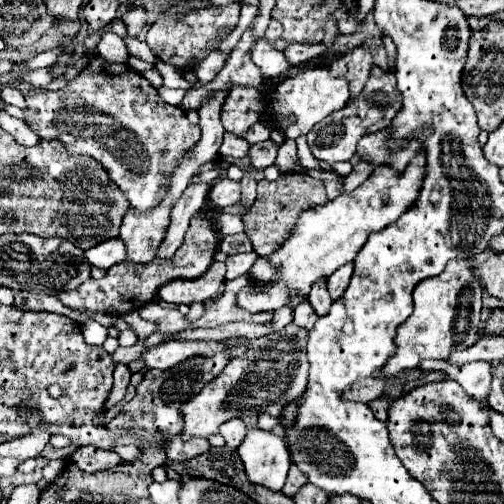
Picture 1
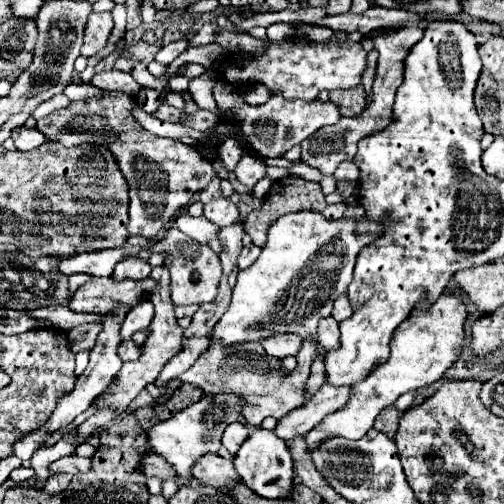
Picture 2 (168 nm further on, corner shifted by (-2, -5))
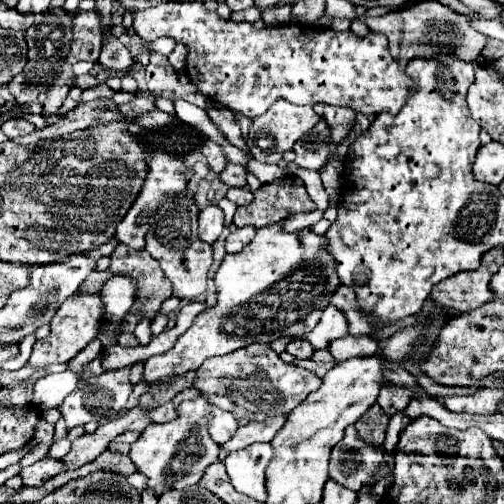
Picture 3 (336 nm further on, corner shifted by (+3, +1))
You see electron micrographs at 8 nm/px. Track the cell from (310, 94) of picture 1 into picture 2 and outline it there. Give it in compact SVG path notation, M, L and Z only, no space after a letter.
M218 81L214 85L214 99L218 103L218 109L226 115L232 115L246 141L254 149L254 153L262 159L270 157L282 157L290 147L302 143L308 135L318 131L324 125L334 125L340 119L340 111L336 111L334 103L322 103L322 101L312 101L312 103L300 103L300 99L294 101L284 101L278 95L272 95L264 105L248 105L236 87L232 83Z

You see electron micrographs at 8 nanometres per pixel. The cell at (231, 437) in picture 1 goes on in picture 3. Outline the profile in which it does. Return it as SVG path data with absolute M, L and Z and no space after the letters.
M215 411L211 427L209 427L209 435L211 435L211 439L215 443L223 445L223 443L227 443L235 435L237 427L239 427L239 423L237 423L237 419L229 411Z

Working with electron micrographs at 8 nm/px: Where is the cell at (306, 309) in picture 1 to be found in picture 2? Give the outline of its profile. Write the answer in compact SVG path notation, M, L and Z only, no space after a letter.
M304 340L302 348L296 356L296 369L292 373L288 373L288 375L282 375L280 359L270 357L260 343L242 343L240 347L228 347L228 351L224 351L224 347L220 347L220 343L212 343L210 349L206 353L202 353L198 357L198 361L180 379L184 383L192 383L192 385L200 387L206 395L216 395L216 393L232 393L232 395L238 395L242 399L242 417L246 419L246 423L248 425L260 425L264 417L282 419L288 411L304 405L304 399L306 399L306 381L310 377L310 365L312 365L315 356L315 343L310 340Z

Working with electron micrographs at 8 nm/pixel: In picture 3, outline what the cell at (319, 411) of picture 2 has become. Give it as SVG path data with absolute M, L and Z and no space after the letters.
M275 415L275 417L267 417L263 423L251 421L249 425L239 427L237 433L223 445L225 453L243 449L257 441L271 441L275 437L275 433L279 433L279 429L283 429L283 425L287 423L287 417L289 415Z

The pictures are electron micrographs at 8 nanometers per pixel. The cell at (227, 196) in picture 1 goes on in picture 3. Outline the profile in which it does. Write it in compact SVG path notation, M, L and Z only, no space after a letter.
M207 205L199 213L199 237L207 243L215 243L225 227L225 217L223 211L217 205Z

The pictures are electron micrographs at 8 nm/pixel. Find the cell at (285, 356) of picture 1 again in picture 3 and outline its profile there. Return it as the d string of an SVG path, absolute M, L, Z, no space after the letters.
M203 395L193 401L183 401L177 407L177 417L173 421L151 423L141 437L131 443L131 461L149 477L149 489L153 489L157 495L165 493L167 489L185 489L189 485L197 485L205 467L217 461L219 445L211 441L207 433L211 409L213 403Z

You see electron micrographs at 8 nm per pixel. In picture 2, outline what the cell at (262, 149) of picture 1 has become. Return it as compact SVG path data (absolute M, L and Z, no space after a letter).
M242 155L240 163L234 169L234 175L242 185L252 189L266 175L266 163L256 155Z

